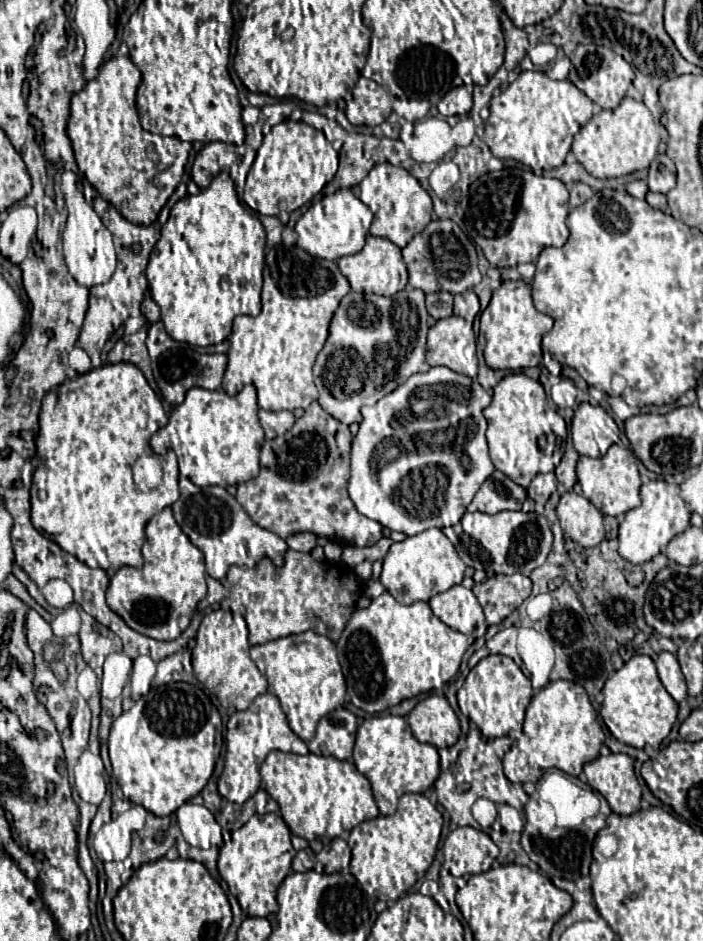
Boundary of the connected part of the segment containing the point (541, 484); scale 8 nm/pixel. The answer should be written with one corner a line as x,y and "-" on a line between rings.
549,472
549,474
539,474
531,482
531,486
527,488
527,494
529,494
529,498
533,498
537,502
537,506
543,506
555,490
557,490
557,486
555,486
555,474

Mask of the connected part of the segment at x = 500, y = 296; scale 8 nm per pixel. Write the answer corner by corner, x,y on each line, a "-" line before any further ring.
501,282
501,286
493,292
489,306
480,316
479,333
486,341
484,359
487,366
495,370
521,370
527,366
539,366
543,362
541,338
551,328
553,318
543,312
537,312
531,300
531,286
527,282

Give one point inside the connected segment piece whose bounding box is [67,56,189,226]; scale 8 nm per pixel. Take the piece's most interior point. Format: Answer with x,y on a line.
137,171

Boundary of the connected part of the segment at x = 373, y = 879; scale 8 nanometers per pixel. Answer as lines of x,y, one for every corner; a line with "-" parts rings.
403,794
393,816
377,818
356,826
347,843
351,848
350,872
361,888
377,900
397,900
431,866
443,826
441,812
423,794

